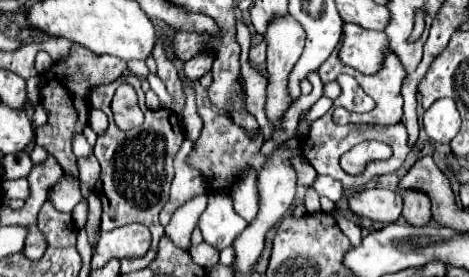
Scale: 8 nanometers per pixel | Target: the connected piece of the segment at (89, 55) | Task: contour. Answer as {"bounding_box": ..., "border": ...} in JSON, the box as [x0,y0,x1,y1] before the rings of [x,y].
{"bounding_box":[36,45,126,177],"border":[[[74,45],[68,61],[56,63],[54,69],[50,69],[48,73],[42,75],[42,89],[40,89],[42,105],[50,111],[50,119],[42,127],[42,133],[36,133],[36,143],[46,147],[46,151],[58,159],[64,173],[78,177],[76,157],[72,153],[70,141],[72,141],[72,135],[80,133],[82,127],[88,123],[88,103],[86,103],[88,91],[100,83],[110,83],[110,81],[118,79],[124,71],[126,71],[124,59],[118,59],[112,55],[98,57],[92,51],[88,51],[80,45]]]}

